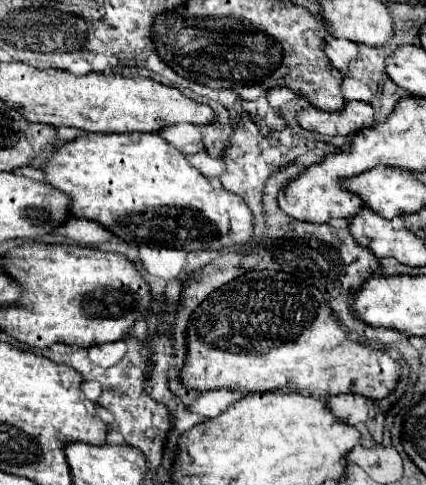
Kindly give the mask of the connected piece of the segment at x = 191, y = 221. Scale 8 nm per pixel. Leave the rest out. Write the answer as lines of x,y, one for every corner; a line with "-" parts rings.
84,134
78,136
66,144
58,144
56,152
52,156
48,156
46,166
42,168
44,172
44,182
48,182
52,188
68,194
72,198
70,202
70,214
74,218
86,218
92,222
98,222
100,226
104,226
108,232
112,232
120,242
130,242
130,244
138,244
138,246
166,246
166,248
178,248
178,250
222,250
228,246
238,246
244,244
248,240
252,240
252,214
250,208
246,206
246,202
242,202
242,198
238,198
236,194
228,194
224,188
214,186
210,182
210,178
202,176
196,168
192,168
186,160
186,156
182,154
182,150
170,146
166,140
162,140
158,134

